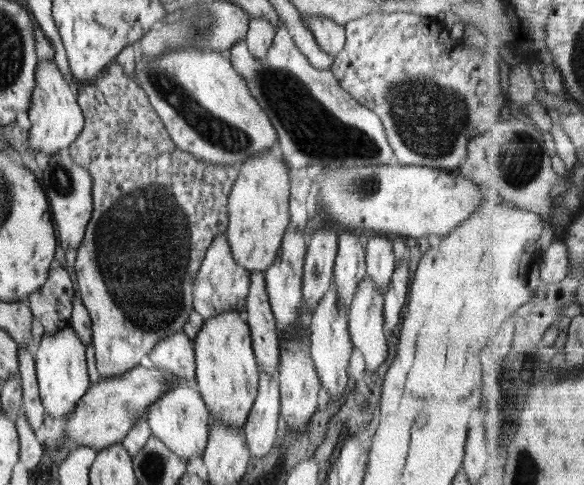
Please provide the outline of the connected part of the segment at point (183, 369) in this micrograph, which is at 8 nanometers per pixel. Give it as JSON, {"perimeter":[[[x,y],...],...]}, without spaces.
{"perimeter":[[[183,330],[165,337],[148,354],[155,368],[179,378],[195,380],[195,355],[192,342]]]}

